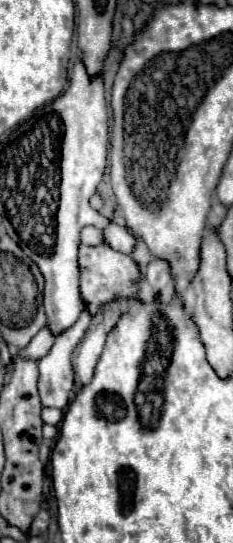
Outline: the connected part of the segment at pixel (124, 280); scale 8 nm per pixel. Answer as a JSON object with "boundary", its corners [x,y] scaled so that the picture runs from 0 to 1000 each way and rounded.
{"boundary":[[[451,446],[425,453],[365,453],[365,449],[339,453],[339,497],[348,497],[348,512],[339,512],[348,552],[365,567],[391,575],[391,582],[408,582],[425,571],[451,571],[494,545],[536,552],[605,552],[597,516],[614,512],[614,505],[597,490],[554,468],[502,464]]]}

